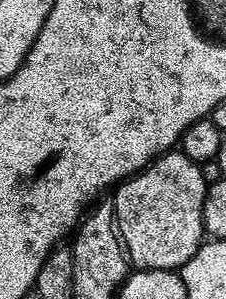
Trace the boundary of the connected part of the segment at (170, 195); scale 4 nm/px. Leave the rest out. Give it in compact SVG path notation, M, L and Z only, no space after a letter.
M172 148L159 155L150 166L118 183L113 190L115 229L117 237L136 271L178 271L194 256L205 241L203 201L207 195L208 179L203 179L200 165L183 155L182 149Z

